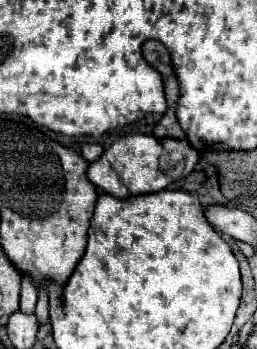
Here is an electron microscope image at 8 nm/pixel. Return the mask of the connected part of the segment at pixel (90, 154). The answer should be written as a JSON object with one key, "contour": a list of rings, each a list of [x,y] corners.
{"contour":[[[89,143],[89,145],[83,145],[83,151],[81,155],[91,163],[91,161],[97,161],[101,155],[103,155],[103,147],[99,143]]]}

